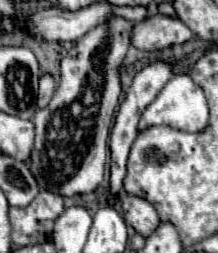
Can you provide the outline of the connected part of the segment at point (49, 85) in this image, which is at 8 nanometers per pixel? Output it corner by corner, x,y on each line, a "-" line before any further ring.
42,75
42,79
40,79
40,91
38,91
38,103
36,103
40,109
50,103
54,89
56,89
54,79
50,75

